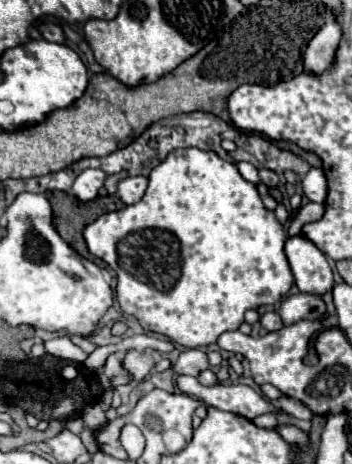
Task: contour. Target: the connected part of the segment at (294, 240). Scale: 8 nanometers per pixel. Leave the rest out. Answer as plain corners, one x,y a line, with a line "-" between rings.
290,236
286,240
286,256
300,292
310,292
322,296
332,290
334,278
320,248
306,236

